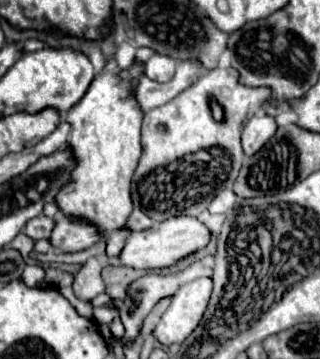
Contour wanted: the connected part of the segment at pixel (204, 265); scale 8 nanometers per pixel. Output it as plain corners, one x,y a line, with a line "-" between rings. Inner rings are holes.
204,257
204,259
198,259
198,261
194,261
194,263
190,263
184,271
176,271
176,273
168,273
168,275
160,275
160,273
146,273
144,277
140,277
140,279
136,279
136,281
132,281
128,287
126,287
126,299
124,299
124,309
120,309
120,319
122,319
122,323
124,323
124,327
126,327
126,335
124,335
124,343
130,343
136,335
138,335
138,331
140,331
140,327
142,327
142,321
146,319
146,315
152,311
152,307
158,303
158,301
162,301
164,297
172,297
182,285
186,285
186,283
190,283
190,281
194,281
194,279
198,279
198,277
212,277
212,269
214,269
214,257

